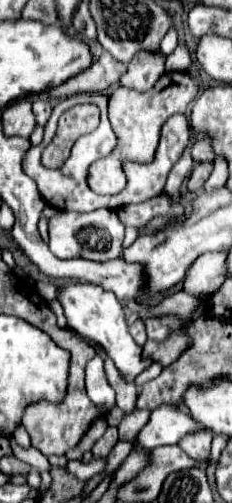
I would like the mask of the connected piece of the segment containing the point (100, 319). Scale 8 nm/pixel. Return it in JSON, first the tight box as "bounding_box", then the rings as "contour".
{"bounding_box":[59,283,153,383],"contour":[[[65,283],[59,287],[59,301],[63,305],[69,327],[77,331],[81,337],[89,337],[91,341],[99,343],[105,349],[105,353],[113,359],[119,375],[125,381],[135,383],[137,375],[141,375],[145,369],[151,367],[153,361],[149,357],[143,357],[143,347],[139,347],[135,339],[131,337],[127,321],[125,321],[123,305],[117,301],[113,293],[105,293],[97,285]]]}

